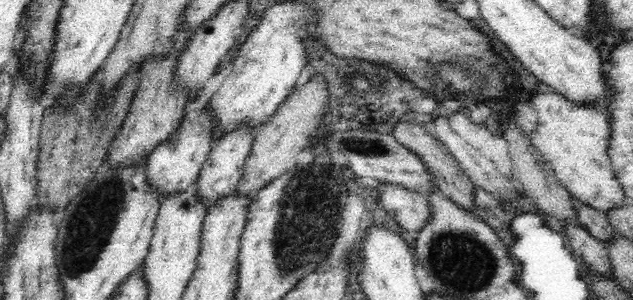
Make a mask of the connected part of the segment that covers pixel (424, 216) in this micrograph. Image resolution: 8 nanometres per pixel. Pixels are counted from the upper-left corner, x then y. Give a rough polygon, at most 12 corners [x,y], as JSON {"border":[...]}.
{"border":[[391,183],[378,190],[384,208],[405,231],[432,221],[428,196]]}

